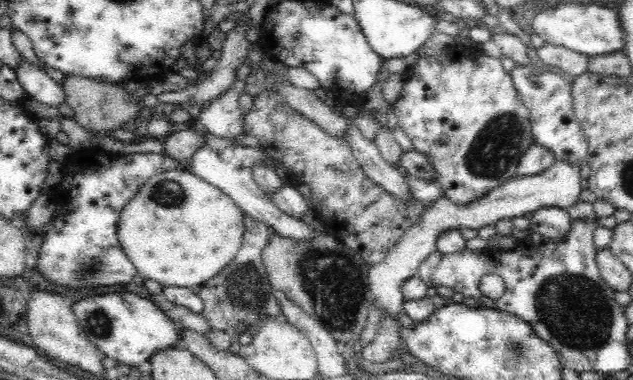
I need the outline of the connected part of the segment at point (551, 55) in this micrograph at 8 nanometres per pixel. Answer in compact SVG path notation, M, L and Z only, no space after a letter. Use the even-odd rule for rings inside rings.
M544 43L538 49L538 57L546 67L558 67L566 75L572 75L572 77L580 77L582 73L588 73L588 59L590 57L570 51L566 47L556 47L556 45Z

